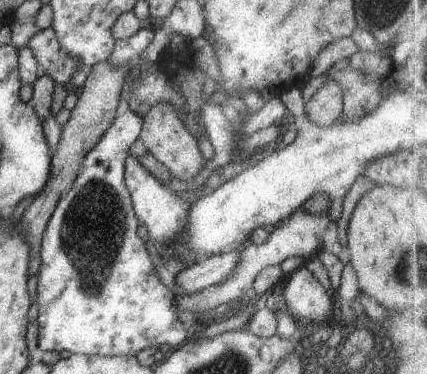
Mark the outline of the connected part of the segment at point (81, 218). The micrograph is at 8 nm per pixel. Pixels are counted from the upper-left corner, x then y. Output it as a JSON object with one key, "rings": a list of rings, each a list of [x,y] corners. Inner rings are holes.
{"rings":[[[127,110],[119,112],[111,126],[106,130],[101,140],[93,147],[83,159],[81,163],[81,170],[75,177],[71,188],[59,199],[57,206],[54,208],[53,214],[47,223],[45,232],[43,233],[42,245],[40,248],[40,269],[38,272],[38,293],[37,301],[39,303],[38,309],[38,348],[44,351],[69,350],[72,355],[85,356],[100,356],[110,357],[119,355],[136,355],[140,350],[152,346],[161,346],[161,344],[169,344],[169,346],[179,346],[187,340],[189,332],[185,329],[183,322],[177,317],[174,310],[174,298],[176,294],[163,284],[163,281],[156,273],[155,265],[150,252],[148,251],[148,244],[143,237],[138,234],[138,226],[140,220],[137,218],[132,198],[130,197],[129,189],[126,187],[125,171],[126,160],[130,155],[129,147],[137,138],[139,138],[142,129],[142,117]]]}

